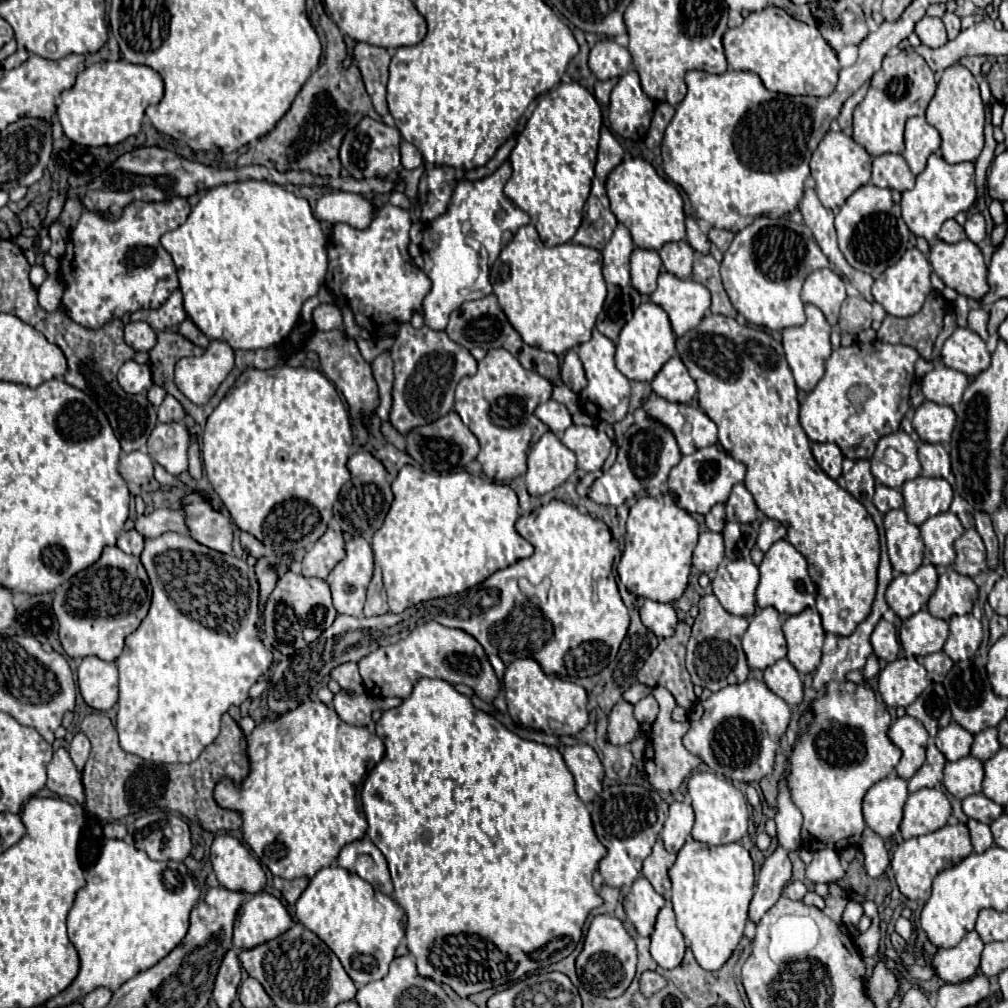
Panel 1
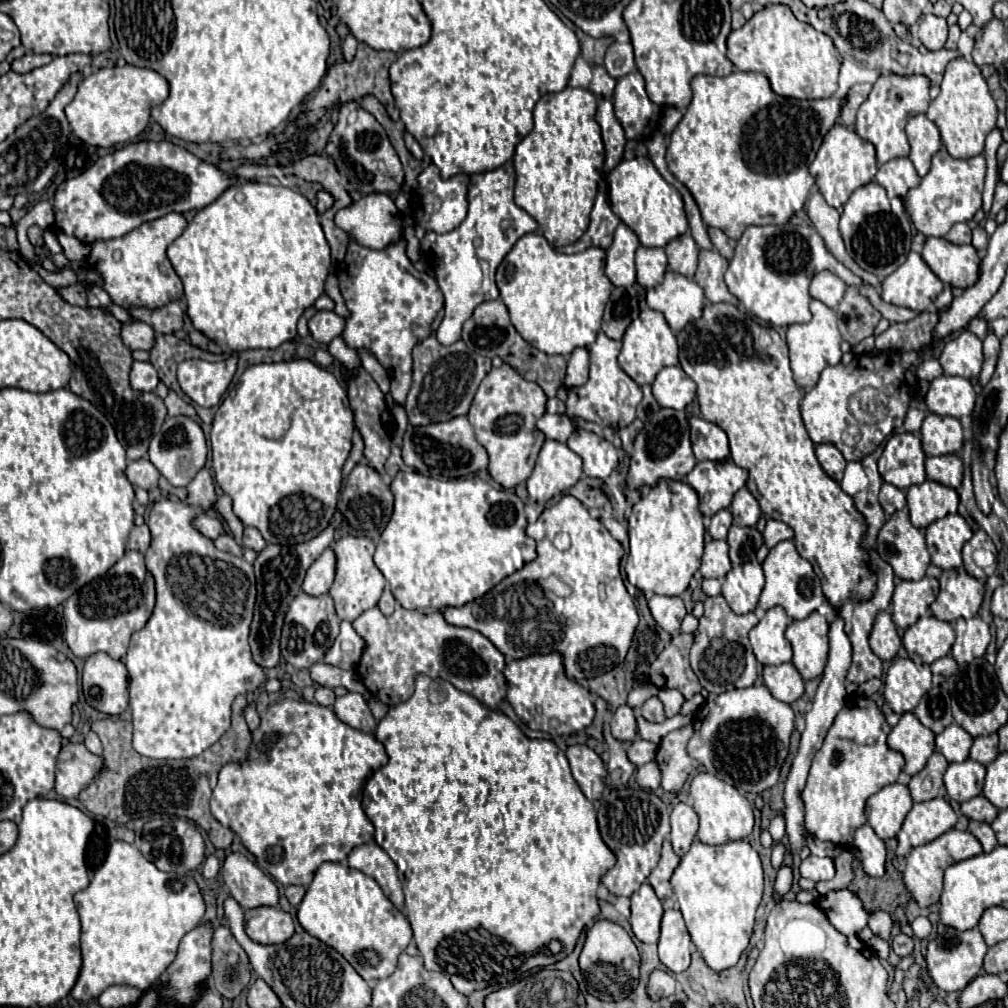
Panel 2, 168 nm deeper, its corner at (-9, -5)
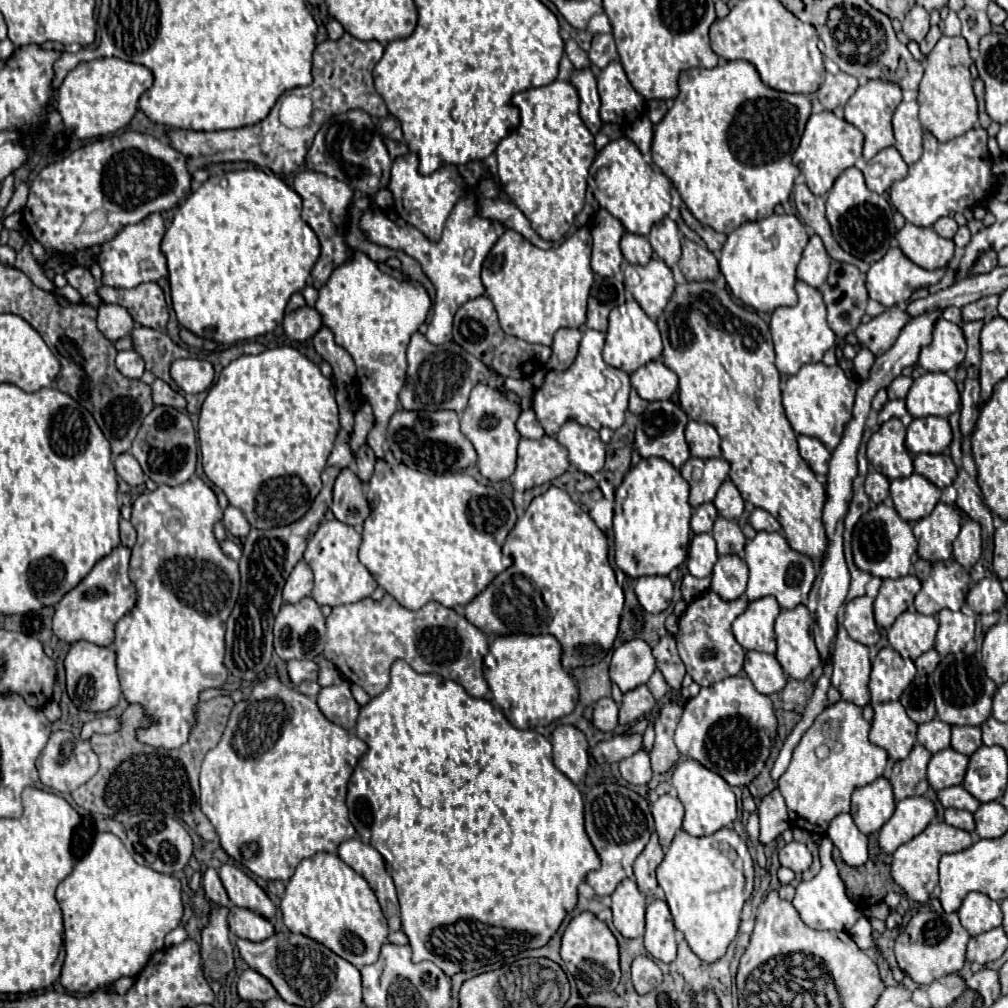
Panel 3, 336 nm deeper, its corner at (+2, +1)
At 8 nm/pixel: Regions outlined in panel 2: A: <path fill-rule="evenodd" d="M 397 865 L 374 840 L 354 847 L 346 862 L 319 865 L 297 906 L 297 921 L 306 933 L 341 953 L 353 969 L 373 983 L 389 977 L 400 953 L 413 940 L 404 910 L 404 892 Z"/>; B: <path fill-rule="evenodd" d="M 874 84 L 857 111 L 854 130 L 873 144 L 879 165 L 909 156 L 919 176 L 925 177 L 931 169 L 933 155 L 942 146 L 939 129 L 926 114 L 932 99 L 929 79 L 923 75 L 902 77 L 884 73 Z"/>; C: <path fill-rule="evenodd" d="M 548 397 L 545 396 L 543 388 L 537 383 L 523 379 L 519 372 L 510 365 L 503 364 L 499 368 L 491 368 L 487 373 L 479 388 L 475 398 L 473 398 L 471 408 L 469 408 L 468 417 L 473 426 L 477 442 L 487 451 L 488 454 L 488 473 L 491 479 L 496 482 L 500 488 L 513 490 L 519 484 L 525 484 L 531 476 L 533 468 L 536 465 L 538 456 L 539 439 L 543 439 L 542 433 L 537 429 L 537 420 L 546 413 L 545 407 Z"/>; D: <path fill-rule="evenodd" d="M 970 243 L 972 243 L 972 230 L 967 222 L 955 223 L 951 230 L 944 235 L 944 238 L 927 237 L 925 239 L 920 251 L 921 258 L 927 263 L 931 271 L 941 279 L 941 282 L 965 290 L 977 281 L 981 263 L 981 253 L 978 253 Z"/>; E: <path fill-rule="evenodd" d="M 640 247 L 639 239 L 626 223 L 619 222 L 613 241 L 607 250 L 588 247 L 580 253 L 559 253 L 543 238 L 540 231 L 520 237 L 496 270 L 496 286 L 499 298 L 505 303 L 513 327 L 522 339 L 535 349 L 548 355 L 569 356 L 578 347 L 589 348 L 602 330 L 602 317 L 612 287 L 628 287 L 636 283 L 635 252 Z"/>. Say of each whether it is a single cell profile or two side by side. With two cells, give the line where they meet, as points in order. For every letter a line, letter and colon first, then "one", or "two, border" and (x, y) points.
A: two, border (347, 861), (352, 868), (361, 870), (370, 876), (390, 902), (402, 911)
B: two, border (925, 113), (919, 112), (915, 114), (904, 127), (909, 145), (909, 155)
C: one
D: two, border (944, 238), (957, 244), (969, 244)
E: two, border (606, 250), (603, 270), (604, 274), (614, 285)

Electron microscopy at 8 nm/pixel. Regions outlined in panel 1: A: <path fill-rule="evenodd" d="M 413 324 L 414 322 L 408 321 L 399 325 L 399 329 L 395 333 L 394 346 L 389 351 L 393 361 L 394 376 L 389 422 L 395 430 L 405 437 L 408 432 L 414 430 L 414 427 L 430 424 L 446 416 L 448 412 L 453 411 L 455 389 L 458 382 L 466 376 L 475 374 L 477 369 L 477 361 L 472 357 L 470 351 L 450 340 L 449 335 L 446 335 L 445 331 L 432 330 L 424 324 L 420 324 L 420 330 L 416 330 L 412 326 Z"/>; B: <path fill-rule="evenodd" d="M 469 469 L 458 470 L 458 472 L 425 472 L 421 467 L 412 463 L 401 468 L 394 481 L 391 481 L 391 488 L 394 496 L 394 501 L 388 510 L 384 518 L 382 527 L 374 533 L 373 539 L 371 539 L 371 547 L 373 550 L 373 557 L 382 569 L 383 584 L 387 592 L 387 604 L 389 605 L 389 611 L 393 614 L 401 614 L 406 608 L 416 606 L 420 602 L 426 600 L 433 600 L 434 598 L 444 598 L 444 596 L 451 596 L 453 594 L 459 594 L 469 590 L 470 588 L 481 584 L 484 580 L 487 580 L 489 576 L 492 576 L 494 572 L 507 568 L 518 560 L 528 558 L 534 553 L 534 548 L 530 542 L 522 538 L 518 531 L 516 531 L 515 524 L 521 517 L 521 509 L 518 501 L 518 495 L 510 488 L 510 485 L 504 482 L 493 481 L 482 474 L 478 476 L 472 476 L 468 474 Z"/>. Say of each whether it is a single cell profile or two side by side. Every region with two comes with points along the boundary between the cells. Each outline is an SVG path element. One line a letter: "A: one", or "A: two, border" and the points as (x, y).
A: one
B: one

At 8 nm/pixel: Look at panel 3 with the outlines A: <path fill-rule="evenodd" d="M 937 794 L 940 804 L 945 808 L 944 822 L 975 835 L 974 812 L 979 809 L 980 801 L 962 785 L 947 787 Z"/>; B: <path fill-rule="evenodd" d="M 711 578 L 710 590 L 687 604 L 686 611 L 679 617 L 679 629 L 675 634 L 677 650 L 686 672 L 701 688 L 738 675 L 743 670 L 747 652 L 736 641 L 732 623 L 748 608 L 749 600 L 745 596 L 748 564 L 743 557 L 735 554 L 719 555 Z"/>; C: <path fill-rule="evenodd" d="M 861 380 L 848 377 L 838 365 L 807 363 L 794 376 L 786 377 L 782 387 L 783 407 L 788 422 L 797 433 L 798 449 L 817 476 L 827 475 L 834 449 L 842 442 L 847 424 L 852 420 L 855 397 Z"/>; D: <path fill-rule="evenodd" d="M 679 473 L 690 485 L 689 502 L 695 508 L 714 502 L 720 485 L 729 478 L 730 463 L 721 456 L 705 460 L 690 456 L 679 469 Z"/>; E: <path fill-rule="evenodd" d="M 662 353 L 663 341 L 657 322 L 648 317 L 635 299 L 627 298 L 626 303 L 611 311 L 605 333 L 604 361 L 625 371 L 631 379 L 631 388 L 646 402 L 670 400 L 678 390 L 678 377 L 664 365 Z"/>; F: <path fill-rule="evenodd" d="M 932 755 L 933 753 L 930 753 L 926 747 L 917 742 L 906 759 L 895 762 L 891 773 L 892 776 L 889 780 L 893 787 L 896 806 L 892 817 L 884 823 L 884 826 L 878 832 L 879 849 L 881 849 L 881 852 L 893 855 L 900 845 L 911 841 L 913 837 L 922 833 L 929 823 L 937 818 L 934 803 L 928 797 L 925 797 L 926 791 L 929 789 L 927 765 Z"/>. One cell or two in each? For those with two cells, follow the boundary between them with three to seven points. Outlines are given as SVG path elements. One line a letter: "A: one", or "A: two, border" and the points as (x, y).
A: two, border (945, 808), (953, 807), (969, 810), (973, 814)
B: two, border (710, 590), (713, 590), (725, 600), (732, 600), (744, 594)
C: two, border (797, 436), (799, 434), (815, 436), (831, 452)
D: one
E: two, border (660, 358), (654, 358), (642, 364), (629, 376)
F: two, border (924, 796), (907, 796), (896, 802)

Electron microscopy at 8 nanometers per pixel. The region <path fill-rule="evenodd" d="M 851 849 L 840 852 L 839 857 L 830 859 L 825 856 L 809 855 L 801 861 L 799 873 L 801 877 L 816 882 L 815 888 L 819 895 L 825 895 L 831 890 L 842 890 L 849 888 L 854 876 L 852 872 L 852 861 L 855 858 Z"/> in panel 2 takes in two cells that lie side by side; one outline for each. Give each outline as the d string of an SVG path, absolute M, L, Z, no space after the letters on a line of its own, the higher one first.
M845 849L840 852L839 857L834 860L835 876L825 881L816 882L815 888L819 895L825 895L831 890L842 890L842 888L849 888L854 876L852 872L852 861L855 858L854 853L849 852L851 849Z
M809 855L799 865L801 877L815 882L825 881L835 876L834 859L825 856Z

